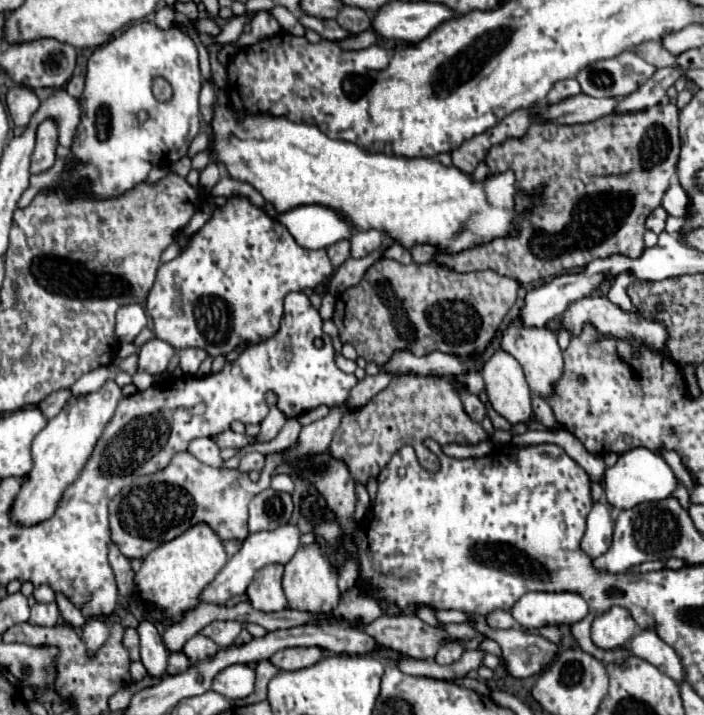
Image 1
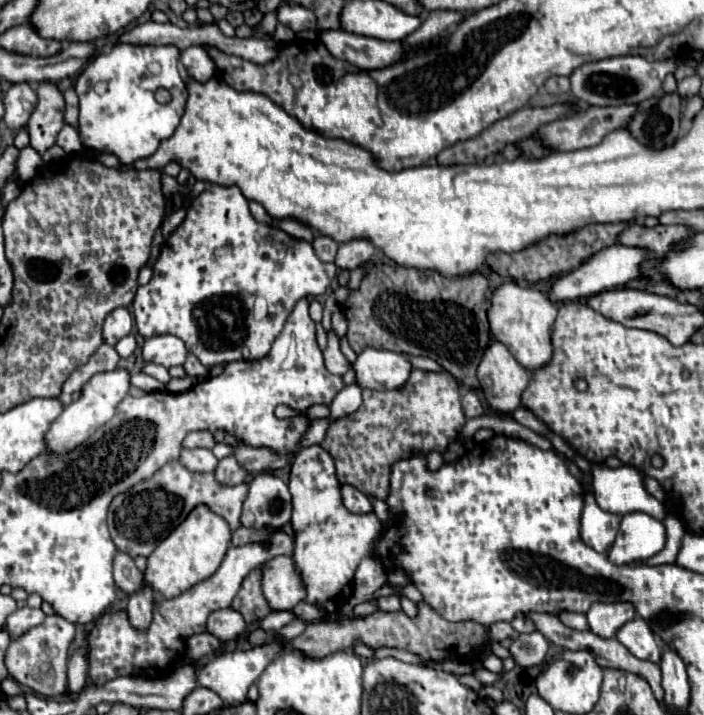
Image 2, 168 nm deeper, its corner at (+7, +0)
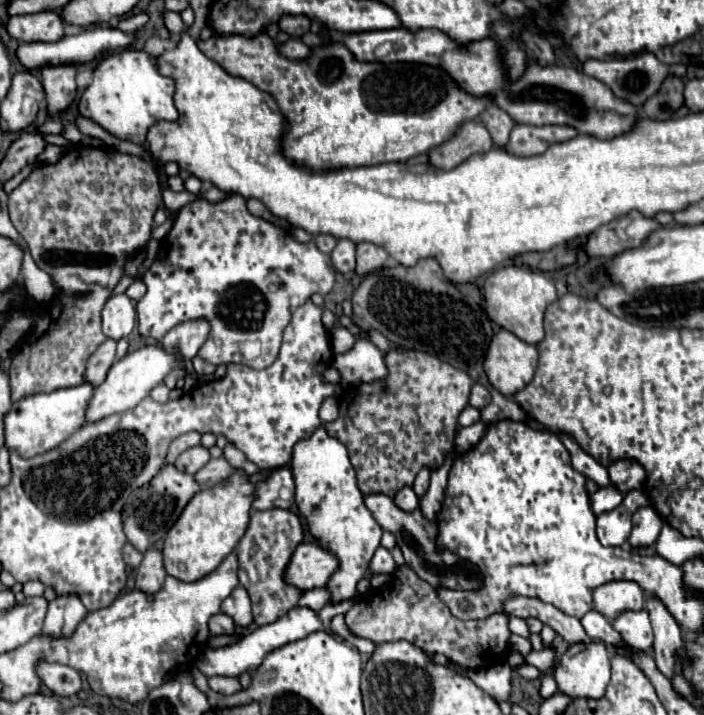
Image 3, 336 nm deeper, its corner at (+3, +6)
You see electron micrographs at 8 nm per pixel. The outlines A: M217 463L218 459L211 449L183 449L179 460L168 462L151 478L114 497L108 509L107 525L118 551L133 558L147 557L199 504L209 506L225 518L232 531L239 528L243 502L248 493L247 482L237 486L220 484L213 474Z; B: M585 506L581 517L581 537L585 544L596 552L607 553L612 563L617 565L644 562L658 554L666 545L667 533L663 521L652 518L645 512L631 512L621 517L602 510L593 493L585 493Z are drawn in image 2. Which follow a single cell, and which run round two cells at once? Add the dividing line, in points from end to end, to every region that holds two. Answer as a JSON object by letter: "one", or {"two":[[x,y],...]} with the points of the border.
{"A":{"two":[[179,460],[191,471],[212,473]]},"B":{"two":[[621,517],[617,533],[607,553]]}}

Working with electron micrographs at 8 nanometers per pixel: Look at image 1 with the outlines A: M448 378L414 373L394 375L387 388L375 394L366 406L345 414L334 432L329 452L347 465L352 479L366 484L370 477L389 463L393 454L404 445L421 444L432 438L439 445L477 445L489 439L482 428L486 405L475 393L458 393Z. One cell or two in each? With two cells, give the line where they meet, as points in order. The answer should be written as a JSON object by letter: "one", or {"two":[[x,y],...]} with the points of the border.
{"A":{"two":[[461,393],[459,398],[462,408],[473,421],[479,423]]}}

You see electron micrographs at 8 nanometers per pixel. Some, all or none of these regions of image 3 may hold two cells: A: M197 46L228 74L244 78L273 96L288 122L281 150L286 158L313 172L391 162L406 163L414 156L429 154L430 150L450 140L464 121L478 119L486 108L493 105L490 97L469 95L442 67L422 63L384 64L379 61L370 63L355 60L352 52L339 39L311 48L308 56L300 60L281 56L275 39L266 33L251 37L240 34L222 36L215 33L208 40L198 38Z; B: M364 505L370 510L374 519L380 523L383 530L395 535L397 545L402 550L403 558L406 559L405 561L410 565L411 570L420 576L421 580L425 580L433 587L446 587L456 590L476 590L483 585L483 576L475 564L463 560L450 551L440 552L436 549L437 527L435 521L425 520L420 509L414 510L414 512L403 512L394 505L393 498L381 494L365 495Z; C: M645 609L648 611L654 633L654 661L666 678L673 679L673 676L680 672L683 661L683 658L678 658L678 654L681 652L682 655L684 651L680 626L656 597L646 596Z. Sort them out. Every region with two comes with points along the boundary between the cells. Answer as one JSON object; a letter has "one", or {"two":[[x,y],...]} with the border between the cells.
{"A":"one","B":"one","C":"one"}

